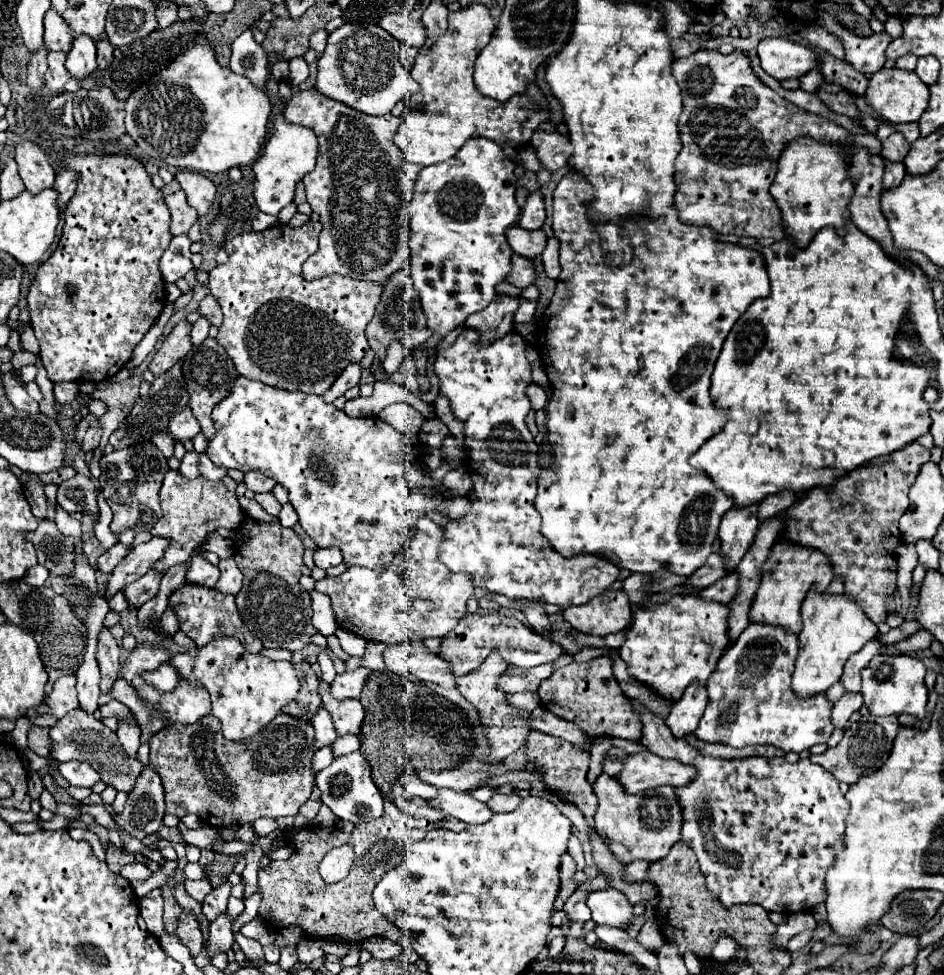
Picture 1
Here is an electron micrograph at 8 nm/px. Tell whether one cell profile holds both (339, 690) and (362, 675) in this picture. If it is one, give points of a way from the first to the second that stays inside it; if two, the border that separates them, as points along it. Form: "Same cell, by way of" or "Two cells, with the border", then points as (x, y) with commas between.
Same cell, by way of (343, 691)

